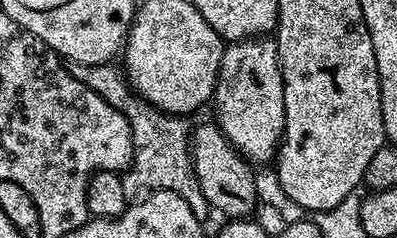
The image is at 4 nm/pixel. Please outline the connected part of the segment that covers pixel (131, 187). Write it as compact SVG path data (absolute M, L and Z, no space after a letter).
M152 111L151 119L143 119L140 128L133 128L131 138L134 141L133 158L123 176L123 190L126 197L138 195L137 188L144 190L171 190L191 206L195 218L202 222L211 216L209 203L203 198L203 190L199 190L197 175L193 169L193 159L189 156L190 141L187 132L181 129L180 119L164 116L160 111Z

